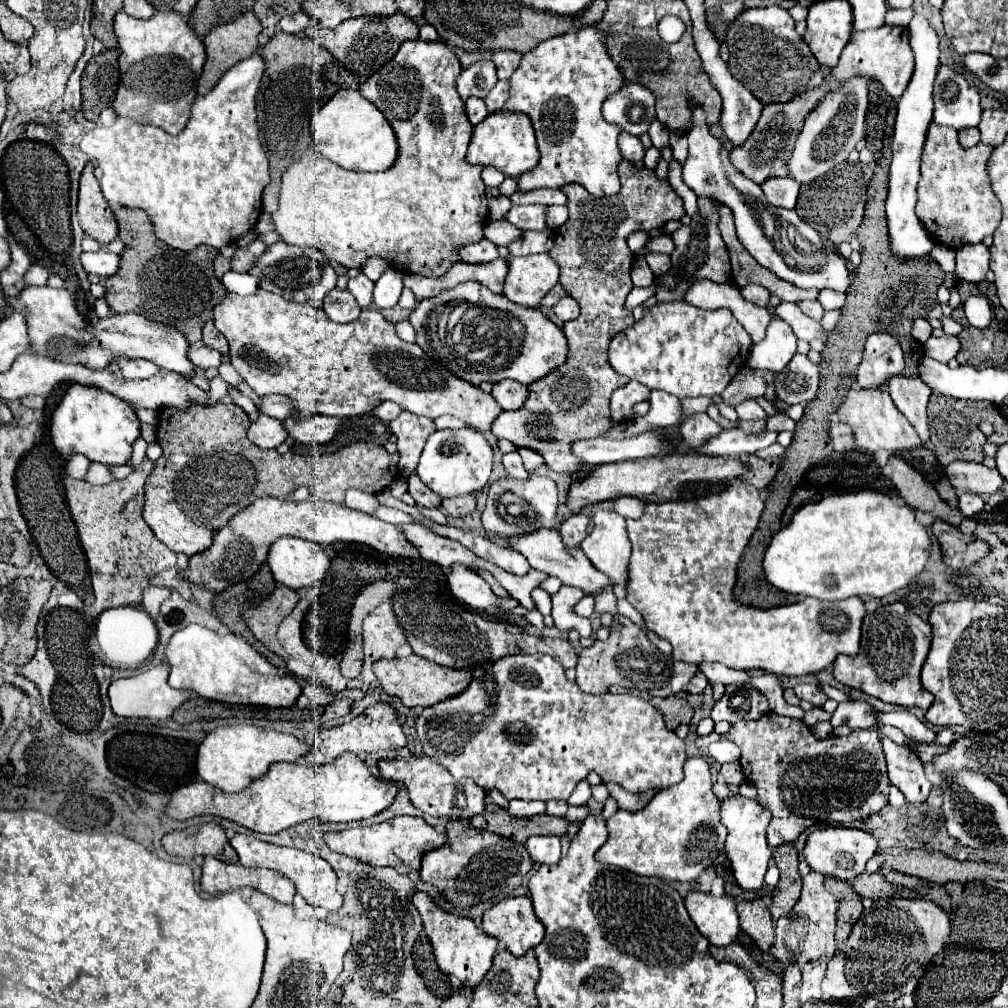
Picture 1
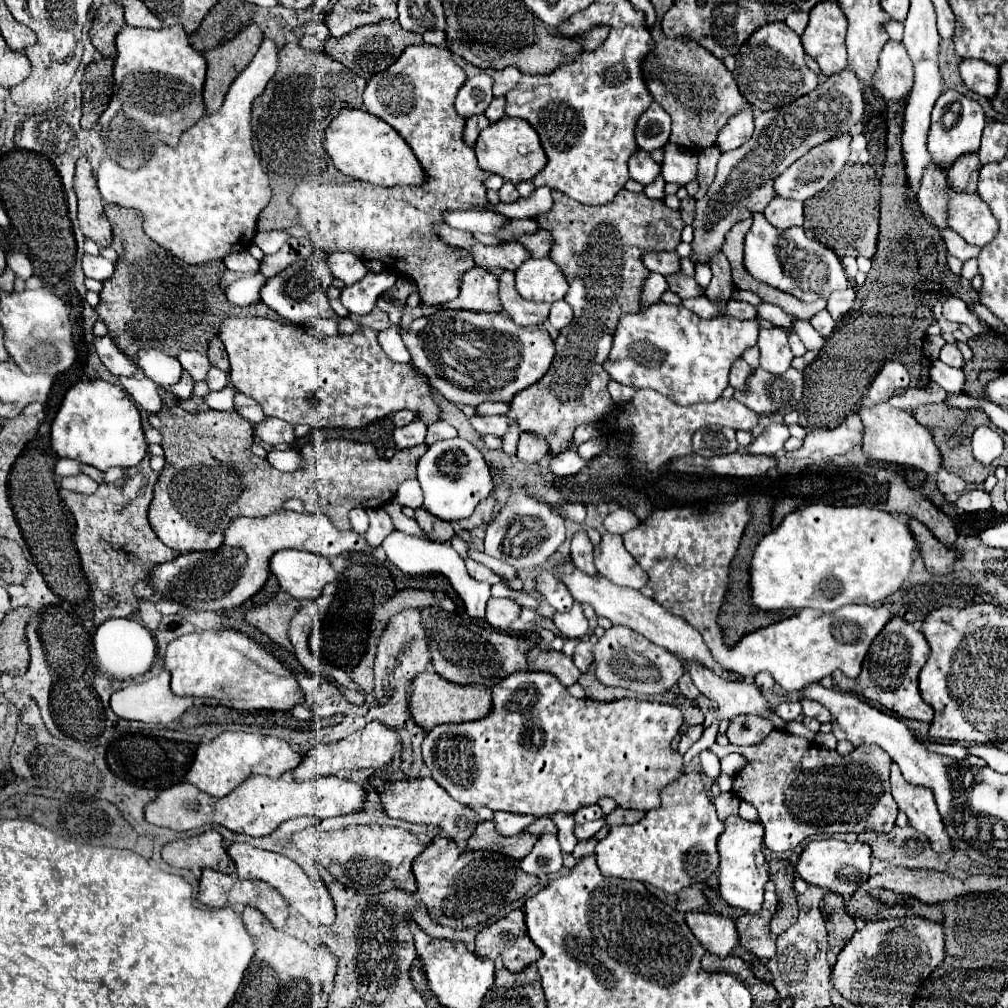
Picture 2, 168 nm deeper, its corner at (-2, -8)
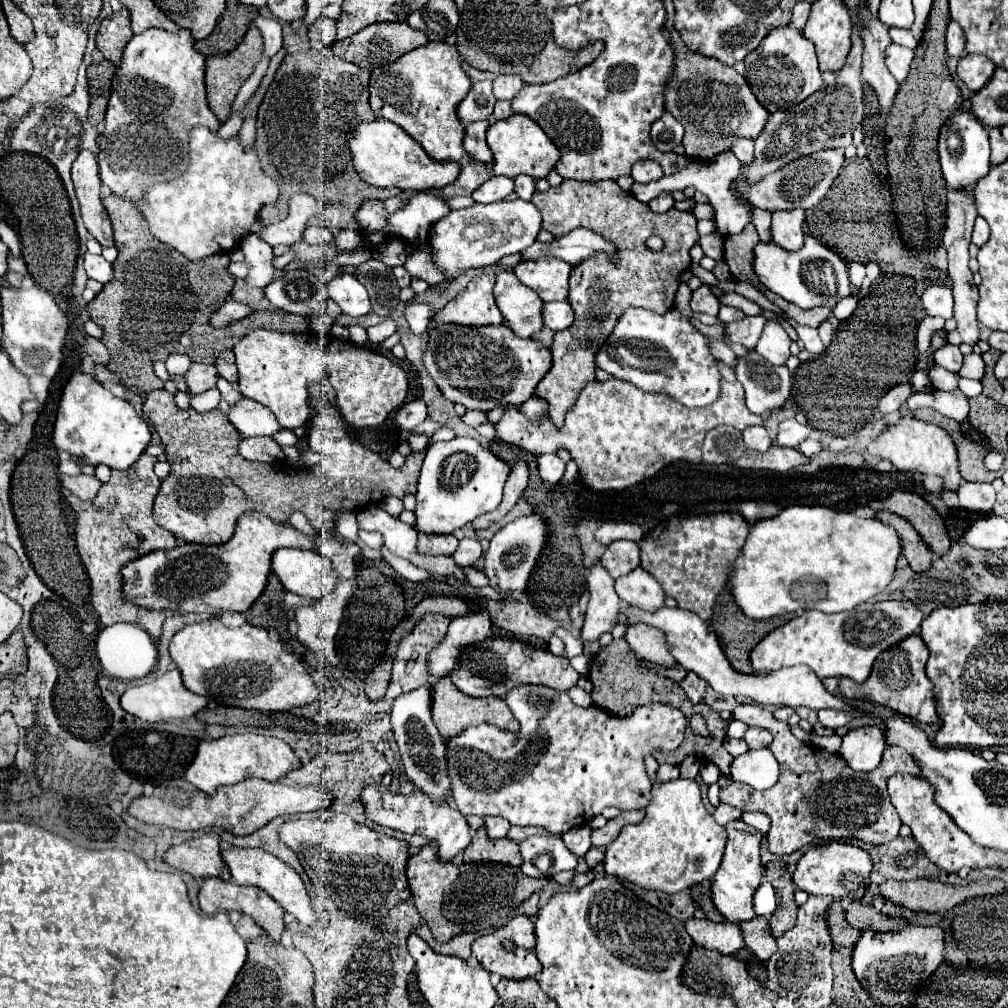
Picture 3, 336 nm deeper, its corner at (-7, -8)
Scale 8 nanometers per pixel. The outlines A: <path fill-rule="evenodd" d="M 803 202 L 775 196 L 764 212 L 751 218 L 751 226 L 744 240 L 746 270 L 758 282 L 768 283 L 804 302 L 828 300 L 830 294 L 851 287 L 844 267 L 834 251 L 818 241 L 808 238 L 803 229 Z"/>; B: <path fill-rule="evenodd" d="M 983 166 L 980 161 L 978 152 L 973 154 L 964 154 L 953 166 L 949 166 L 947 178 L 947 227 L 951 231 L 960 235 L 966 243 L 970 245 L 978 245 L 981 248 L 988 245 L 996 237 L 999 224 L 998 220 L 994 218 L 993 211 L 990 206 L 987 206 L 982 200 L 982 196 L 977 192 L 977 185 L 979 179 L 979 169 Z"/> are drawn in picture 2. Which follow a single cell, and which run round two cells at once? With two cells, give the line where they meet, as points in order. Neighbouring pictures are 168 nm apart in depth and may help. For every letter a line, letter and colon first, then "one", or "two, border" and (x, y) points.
A: two, border (764, 212), (763, 215), (779, 229), (794, 225), (802, 226)
B: two, border (947, 186), (956, 190), (976, 192)

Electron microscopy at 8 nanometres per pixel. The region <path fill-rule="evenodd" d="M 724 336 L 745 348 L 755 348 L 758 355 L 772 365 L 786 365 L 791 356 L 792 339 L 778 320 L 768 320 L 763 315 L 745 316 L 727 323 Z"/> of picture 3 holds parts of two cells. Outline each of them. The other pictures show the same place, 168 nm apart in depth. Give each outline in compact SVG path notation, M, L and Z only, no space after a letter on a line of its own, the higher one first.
M763 315L745 316L741 320L727 323L724 328L724 336L745 348L755 348L767 320Z
M767 320L755 351L772 365L786 365L787 359L791 356L791 343L792 339L778 320Z

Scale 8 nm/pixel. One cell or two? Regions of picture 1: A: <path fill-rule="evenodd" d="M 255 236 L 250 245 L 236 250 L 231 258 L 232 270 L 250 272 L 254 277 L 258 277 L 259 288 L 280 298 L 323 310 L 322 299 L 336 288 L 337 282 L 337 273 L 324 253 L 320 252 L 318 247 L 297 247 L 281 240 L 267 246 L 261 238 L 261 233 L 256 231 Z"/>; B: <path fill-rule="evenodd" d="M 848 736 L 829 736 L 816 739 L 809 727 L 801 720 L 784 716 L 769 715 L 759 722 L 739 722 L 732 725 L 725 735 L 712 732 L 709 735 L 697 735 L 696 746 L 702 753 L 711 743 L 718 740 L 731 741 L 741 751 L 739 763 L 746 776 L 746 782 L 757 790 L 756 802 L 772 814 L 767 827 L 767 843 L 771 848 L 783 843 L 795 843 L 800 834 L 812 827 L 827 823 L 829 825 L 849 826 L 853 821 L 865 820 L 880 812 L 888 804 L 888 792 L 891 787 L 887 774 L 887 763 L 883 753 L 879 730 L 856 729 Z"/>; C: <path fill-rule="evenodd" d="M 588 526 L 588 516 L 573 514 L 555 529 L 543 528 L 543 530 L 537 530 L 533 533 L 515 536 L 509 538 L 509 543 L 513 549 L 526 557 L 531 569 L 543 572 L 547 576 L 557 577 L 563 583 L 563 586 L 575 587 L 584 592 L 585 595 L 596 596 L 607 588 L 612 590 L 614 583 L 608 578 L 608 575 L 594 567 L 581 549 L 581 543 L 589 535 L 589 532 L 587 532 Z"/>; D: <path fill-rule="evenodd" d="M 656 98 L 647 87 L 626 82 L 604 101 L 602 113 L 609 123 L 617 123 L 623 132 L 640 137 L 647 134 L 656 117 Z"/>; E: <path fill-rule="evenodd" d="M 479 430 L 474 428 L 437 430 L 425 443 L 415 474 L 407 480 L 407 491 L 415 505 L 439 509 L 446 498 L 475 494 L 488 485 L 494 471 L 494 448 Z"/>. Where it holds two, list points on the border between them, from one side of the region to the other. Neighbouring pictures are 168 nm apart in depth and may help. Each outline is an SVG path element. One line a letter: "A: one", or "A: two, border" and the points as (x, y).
A: two, border (267, 246), (257, 259), (250, 271)
B: one
C: two, border (558, 527), (559, 535), (567, 546), (580, 547)
D: one
E: two, border (414, 474), (429, 488), (442, 500)

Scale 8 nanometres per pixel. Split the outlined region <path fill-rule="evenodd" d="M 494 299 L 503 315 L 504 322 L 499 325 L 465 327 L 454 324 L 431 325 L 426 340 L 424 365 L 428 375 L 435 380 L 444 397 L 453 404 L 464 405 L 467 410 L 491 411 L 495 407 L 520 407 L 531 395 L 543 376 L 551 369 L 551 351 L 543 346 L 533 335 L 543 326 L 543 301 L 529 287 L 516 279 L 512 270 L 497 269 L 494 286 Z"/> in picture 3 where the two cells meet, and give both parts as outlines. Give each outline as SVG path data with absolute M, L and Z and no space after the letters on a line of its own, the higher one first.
M497 269L494 299L504 323L516 337L532 338L543 326L543 301L529 287L516 279L512 270Z
M506 323L481 327L454 324L431 325L426 340L424 365L435 380L444 397L453 404L464 405L467 410L491 411L495 407L520 407L531 395L543 376L551 369L551 351L534 338L516 337Z

